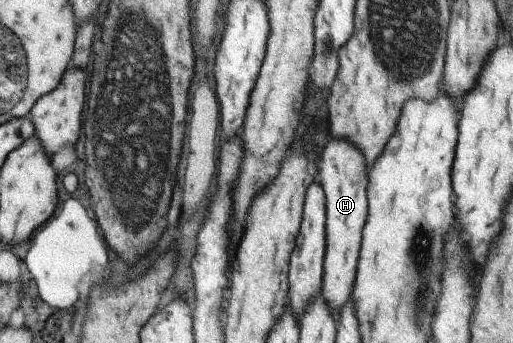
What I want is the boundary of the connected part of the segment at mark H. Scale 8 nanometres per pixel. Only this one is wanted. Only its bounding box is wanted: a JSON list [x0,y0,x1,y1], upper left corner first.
[316,140,366,319]

